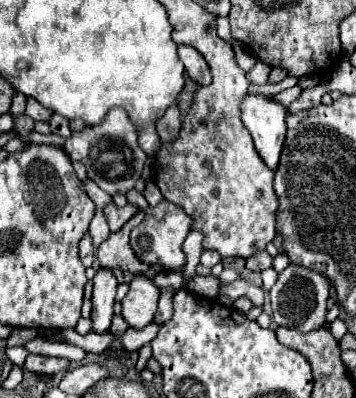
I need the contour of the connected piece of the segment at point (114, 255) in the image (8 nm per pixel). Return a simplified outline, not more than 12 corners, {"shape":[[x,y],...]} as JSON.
{"shape":[[137,212],[97,248],[103,268],[143,274],[129,232],[145,218]]}

